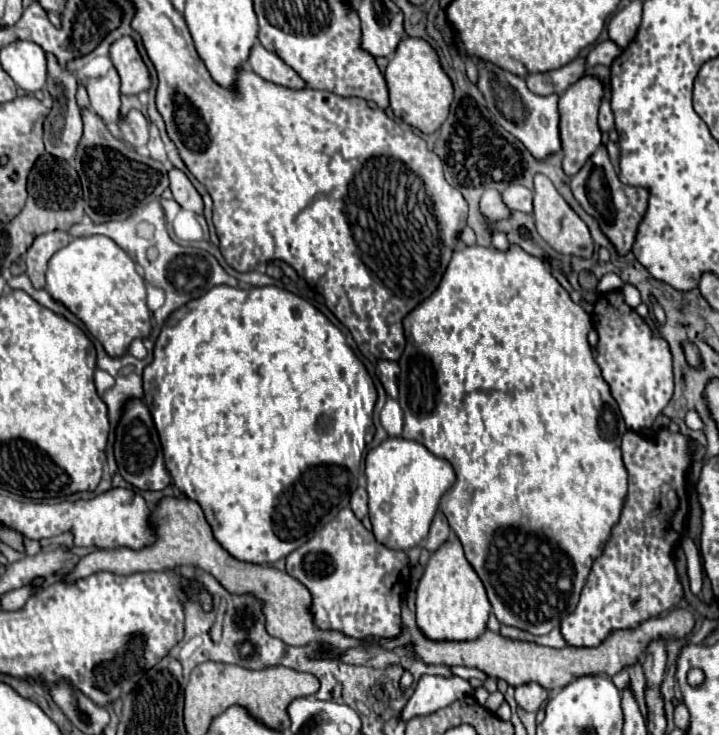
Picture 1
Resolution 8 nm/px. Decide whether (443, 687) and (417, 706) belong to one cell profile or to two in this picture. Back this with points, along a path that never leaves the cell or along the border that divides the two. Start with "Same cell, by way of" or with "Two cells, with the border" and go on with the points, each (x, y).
Same cell, by way of (430, 706)

